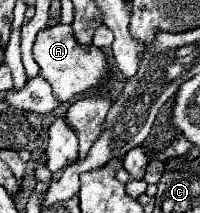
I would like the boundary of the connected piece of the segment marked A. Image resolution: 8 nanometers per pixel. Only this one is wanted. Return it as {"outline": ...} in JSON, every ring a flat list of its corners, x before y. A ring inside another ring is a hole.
{"outline":[[57,24,41,30,33,46,33,58,41,68,41,76,53,86,53,92,57,98,61,98,61,102,73,100,75,96,97,88,109,72,105,54,93,44,81,44,73,34,71,24]]}

